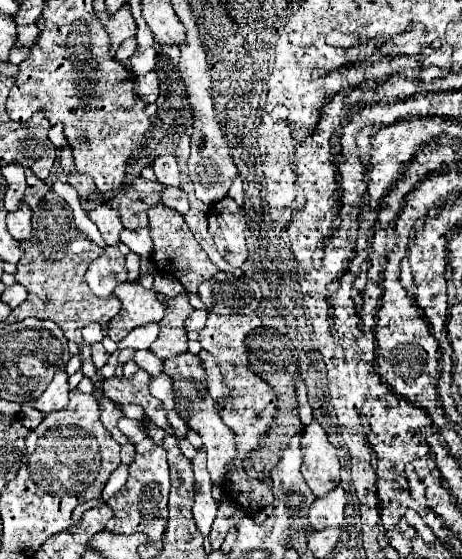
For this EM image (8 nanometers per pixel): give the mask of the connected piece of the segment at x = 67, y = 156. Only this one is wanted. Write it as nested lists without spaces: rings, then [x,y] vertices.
[[[66,145],[64,149],[62,149],[62,159],[60,159],[60,165],[62,165],[62,169],[64,169],[64,173],[72,173],[74,171],[74,155],[72,155],[72,147],[70,145]]]

